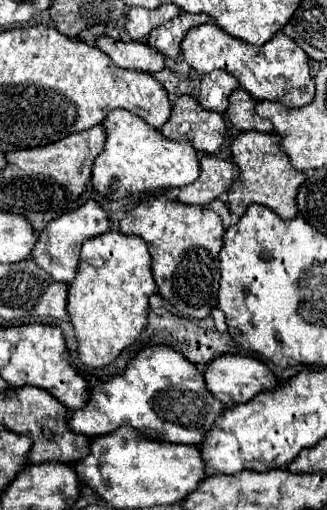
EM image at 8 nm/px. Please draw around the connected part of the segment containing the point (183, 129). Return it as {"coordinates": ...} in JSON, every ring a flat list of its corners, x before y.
{"coordinates":[[180,96,172,106,172,116,160,128,168,140,190,142,198,152,216,154,224,142,226,124,222,114,204,110,192,96]]}

